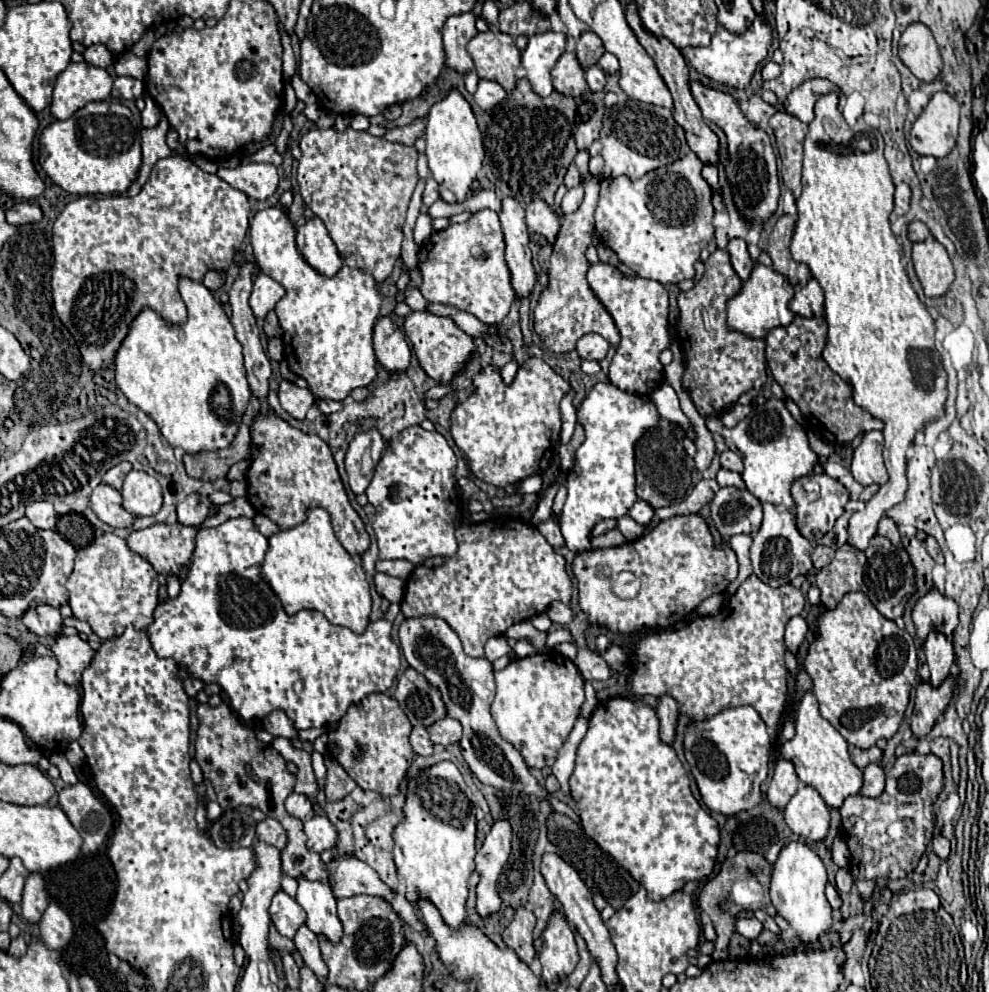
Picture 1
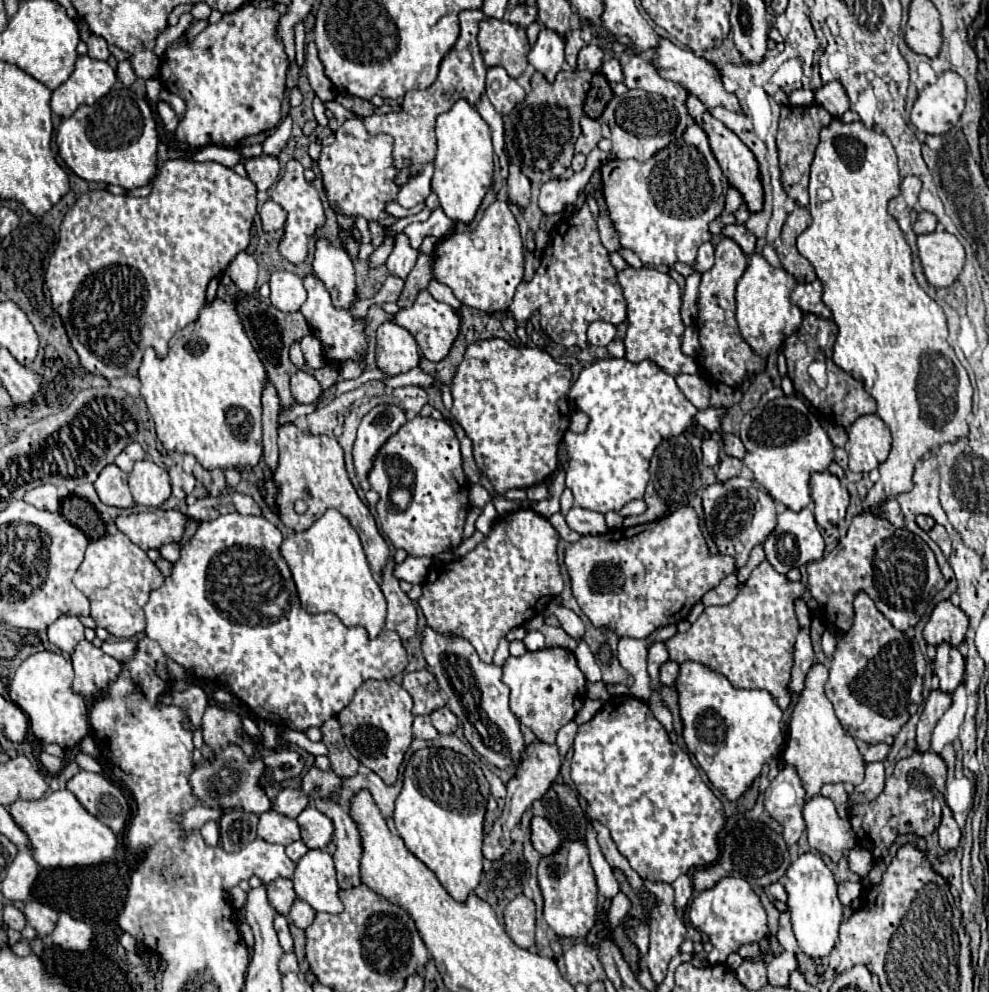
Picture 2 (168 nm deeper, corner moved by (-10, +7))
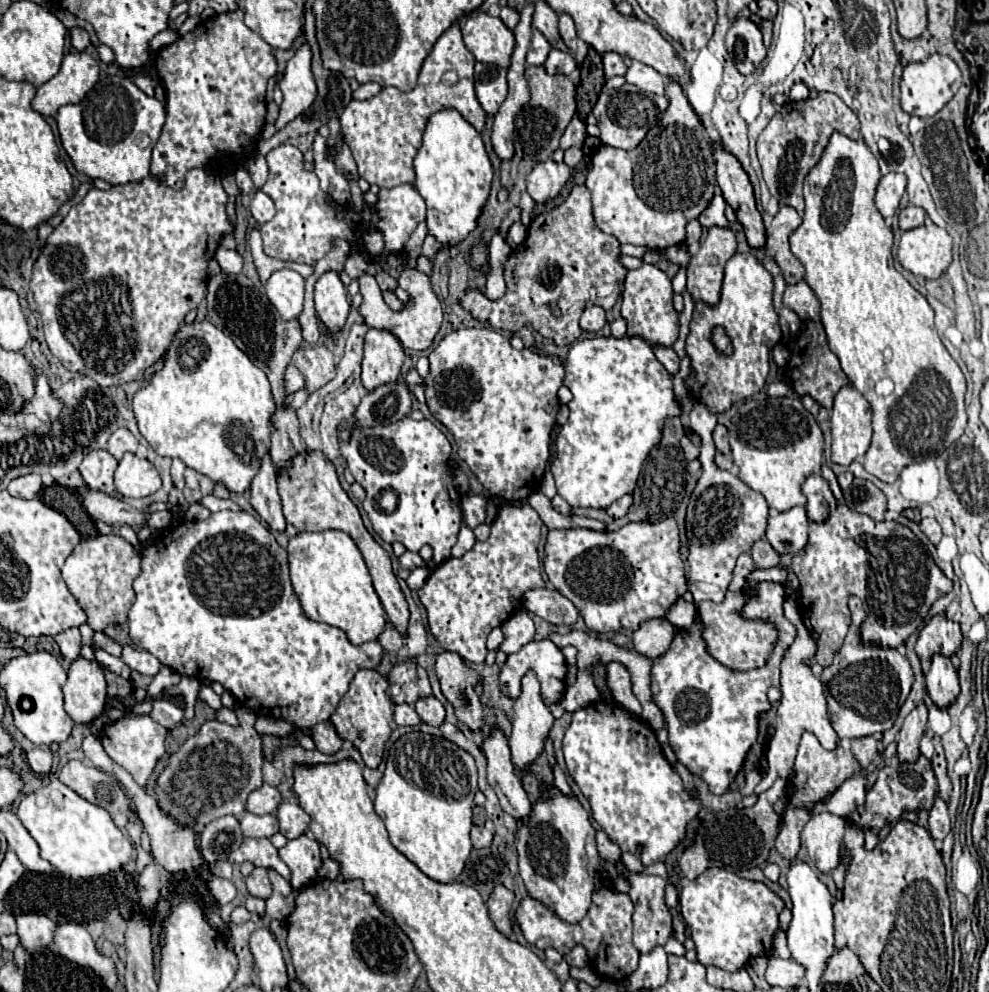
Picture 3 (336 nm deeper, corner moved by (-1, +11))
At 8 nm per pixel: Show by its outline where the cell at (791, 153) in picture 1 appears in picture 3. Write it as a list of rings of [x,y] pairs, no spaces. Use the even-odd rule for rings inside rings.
[[[820,92],[816,98],[806,98],[800,102],[788,102],[772,116],[768,126],[758,136],[756,150],[762,164],[764,182],[780,206],[792,206],[800,214],[804,212],[804,178],[818,164],[822,150],[828,146],[828,140],[834,132],[840,132],[852,140],[860,140],[858,116],[836,94],[830,92]]]

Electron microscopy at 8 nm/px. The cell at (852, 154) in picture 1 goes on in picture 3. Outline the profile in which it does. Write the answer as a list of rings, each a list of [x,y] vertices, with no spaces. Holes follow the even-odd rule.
[[[834,132],[820,162],[806,176],[804,222],[790,236],[790,246],[794,256],[806,268],[804,280],[822,304],[822,326],[830,350],[838,356],[840,366],[854,388],[872,406],[874,434],[864,456],[864,468],[882,482],[896,482],[908,464],[920,458],[934,458],[964,434],[966,380],[934,328],[934,310],[894,268],[894,236],[874,204],[878,182],[878,160],[868,146],[862,140],[850,140],[848,136]]]

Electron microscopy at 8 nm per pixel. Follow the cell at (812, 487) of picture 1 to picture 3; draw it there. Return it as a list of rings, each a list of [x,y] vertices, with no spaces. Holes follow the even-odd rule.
[[[820,474],[808,476],[806,482],[802,484],[802,492],[808,498],[806,512],[812,522],[824,522],[836,510],[836,500],[832,496],[832,490]]]

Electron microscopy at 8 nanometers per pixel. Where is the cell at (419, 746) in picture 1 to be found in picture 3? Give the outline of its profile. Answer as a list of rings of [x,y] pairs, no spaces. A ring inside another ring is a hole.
[[[396,704],[394,706],[394,722],[398,726],[414,726],[414,724],[420,724],[420,718],[418,718],[414,706],[410,706],[410,704]]]

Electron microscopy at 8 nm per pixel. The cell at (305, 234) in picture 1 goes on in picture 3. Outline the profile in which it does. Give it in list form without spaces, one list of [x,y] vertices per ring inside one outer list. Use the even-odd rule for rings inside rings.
[[[326,272],[318,278],[314,290],[314,308],[318,320],[326,328],[334,330],[346,324],[350,302],[346,298],[346,288],[336,272]]]

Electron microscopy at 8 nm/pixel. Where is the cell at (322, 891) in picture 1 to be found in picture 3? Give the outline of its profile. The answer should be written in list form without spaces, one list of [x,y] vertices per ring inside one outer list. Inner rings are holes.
[[[308,834],[288,840],[286,846],[278,848],[278,854],[280,854],[280,860],[286,862],[288,868],[292,870],[290,886],[294,890],[306,888],[310,884],[310,878],[316,878],[316,870],[322,864],[318,842]]]

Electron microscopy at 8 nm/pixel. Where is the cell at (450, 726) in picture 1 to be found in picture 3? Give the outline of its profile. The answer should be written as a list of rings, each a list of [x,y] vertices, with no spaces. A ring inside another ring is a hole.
[[[432,694],[428,698],[420,698],[416,704],[414,704],[418,716],[422,722],[430,724],[430,726],[440,726],[444,722],[444,706],[440,700],[436,700]]]

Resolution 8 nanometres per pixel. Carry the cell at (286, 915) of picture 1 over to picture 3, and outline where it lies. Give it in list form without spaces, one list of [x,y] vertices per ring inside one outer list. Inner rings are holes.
[[[254,868],[248,876],[248,892],[256,898],[268,898],[272,894],[272,886],[268,880],[266,868]]]

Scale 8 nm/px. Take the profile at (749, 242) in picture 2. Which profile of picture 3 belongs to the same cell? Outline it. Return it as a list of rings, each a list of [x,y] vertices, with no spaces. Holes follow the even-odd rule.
[[[716,186],[714,194],[716,196],[712,198],[712,202],[710,202],[708,208],[704,210],[704,214],[700,214],[698,222],[700,222],[702,226],[706,226],[706,228],[712,228],[712,226],[722,226],[722,228],[726,228],[726,226],[728,226],[728,220],[726,220],[726,216],[724,216],[726,202],[724,202],[722,192],[718,186]]]

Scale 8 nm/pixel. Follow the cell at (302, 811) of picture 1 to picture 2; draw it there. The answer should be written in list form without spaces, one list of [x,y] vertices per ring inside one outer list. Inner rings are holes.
[[[283,788],[277,794],[275,810],[289,816],[289,818],[297,818],[297,814],[301,814],[301,810],[305,810],[307,806],[309,806],[309,794],[303,792],[303,790]]]

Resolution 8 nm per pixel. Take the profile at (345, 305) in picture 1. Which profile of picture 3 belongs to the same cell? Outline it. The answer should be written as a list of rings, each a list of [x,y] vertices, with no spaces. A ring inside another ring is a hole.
[[[258,190],[250,202],[250,212],[252,216],[256,218],[256,222],[262,226],[264,222],[272,220],[274,214],[276,214],[276,208],[274,208],[274,202],[268,194],[264,194],[262,190]]]

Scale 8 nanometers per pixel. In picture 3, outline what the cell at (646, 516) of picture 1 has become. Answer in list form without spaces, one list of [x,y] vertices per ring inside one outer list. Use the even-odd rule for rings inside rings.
[[[626,494],[626,496],[622,496],[620,500],[616,500],[606,512],[608,512],[608,516],[612,516],[612,518],[622,518],[622,516],[628,512],[630,504],[632,504],[632,494]]]

